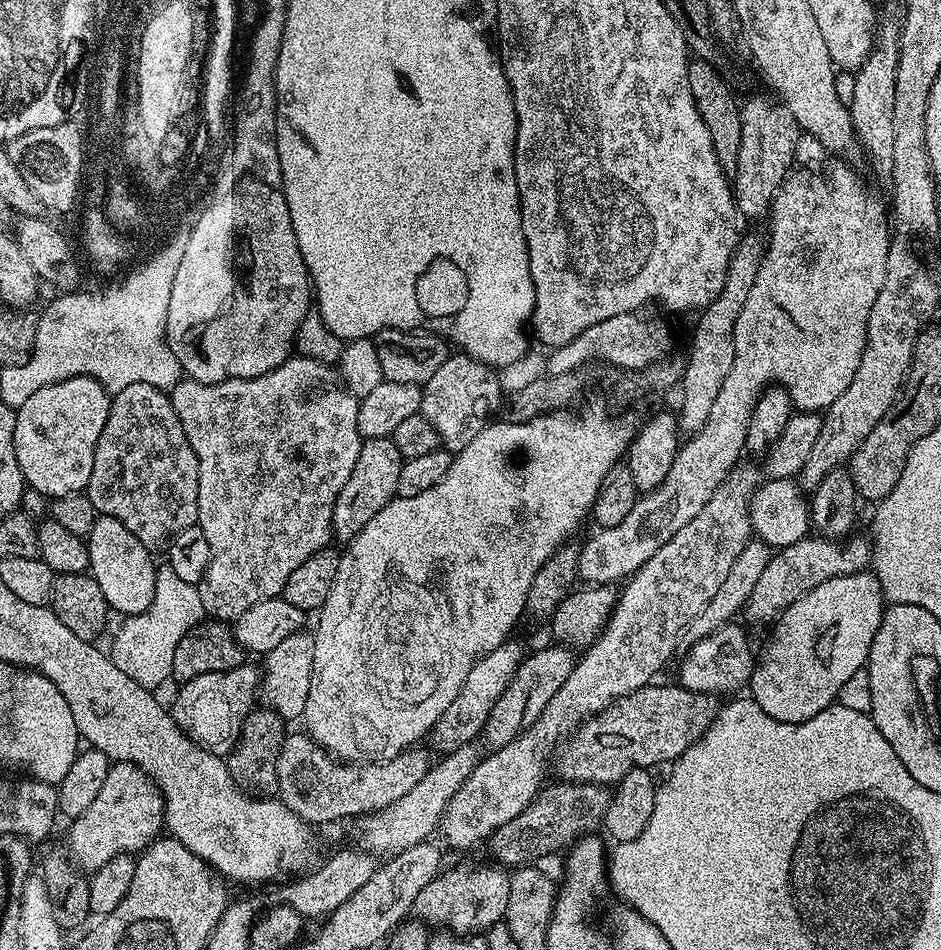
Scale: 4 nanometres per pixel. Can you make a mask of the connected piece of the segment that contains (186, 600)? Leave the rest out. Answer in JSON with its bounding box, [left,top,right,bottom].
[110,567,205,690]

